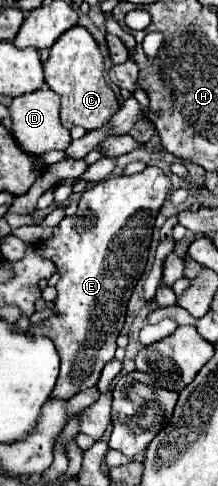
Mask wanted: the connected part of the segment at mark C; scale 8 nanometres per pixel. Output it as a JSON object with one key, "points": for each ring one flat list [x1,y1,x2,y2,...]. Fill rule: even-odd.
{"points":[[84,26,64,32,50,48,50,58,44,62,44,82,50,90,60,94,60,120,68,130,74,126,84,126,86,130,98,128,118,108,116,94,104,80,104,56,100,46]]}

